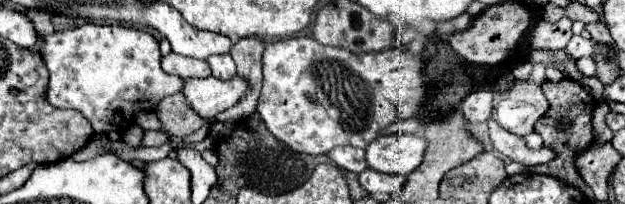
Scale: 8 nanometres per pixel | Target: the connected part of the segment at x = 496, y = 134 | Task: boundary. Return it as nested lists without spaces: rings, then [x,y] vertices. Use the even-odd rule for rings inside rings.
[[[488,120],[488,126],[490,126],[490,140],[492,140],[494,148],[498,152],[502,152],[504,156],[508,156],[510,160],[514,160],[518,164],[524,164],[524,166],[546,164],[546,162],[552,160],[552,156],[548,154],[548,148],[540,148],[540,150],[528,148],[526,142],[520,136],[510,134],[508,130],[504,130],[494,120]]]

